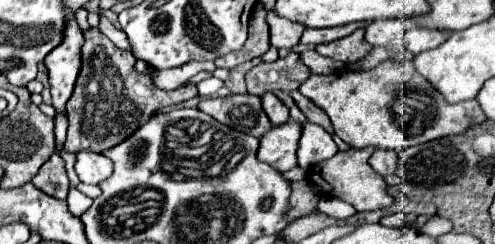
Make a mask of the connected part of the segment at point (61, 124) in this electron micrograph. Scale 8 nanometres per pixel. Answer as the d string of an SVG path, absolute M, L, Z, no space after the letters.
M55 115L55 137L57 137L57 151L59 151L59 149L63 149L65 131L67 131L67 119L65 119L63 115Z

